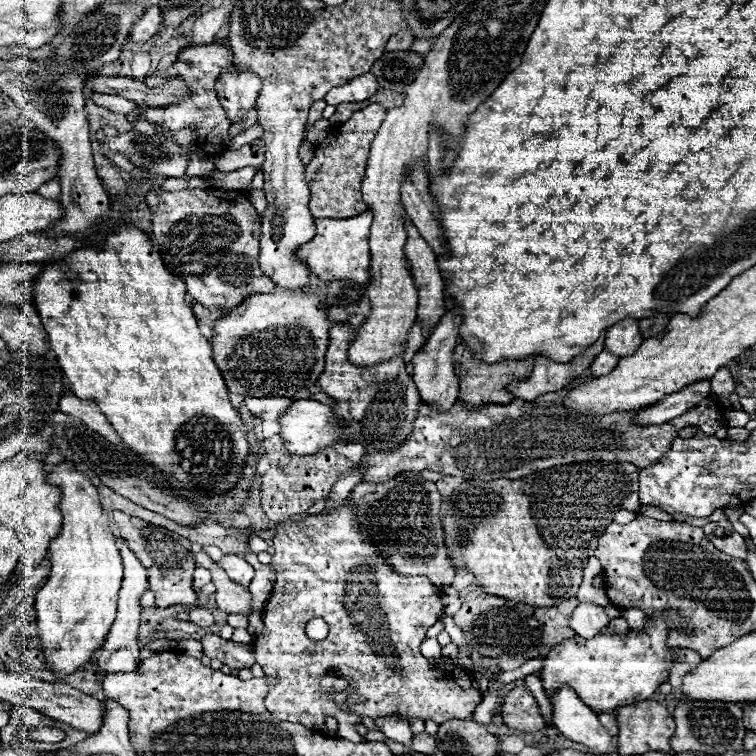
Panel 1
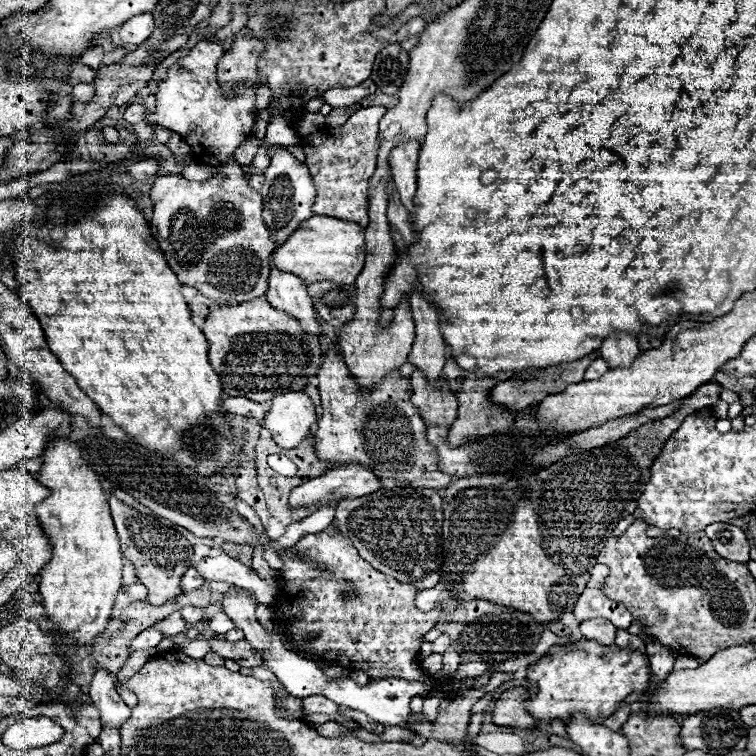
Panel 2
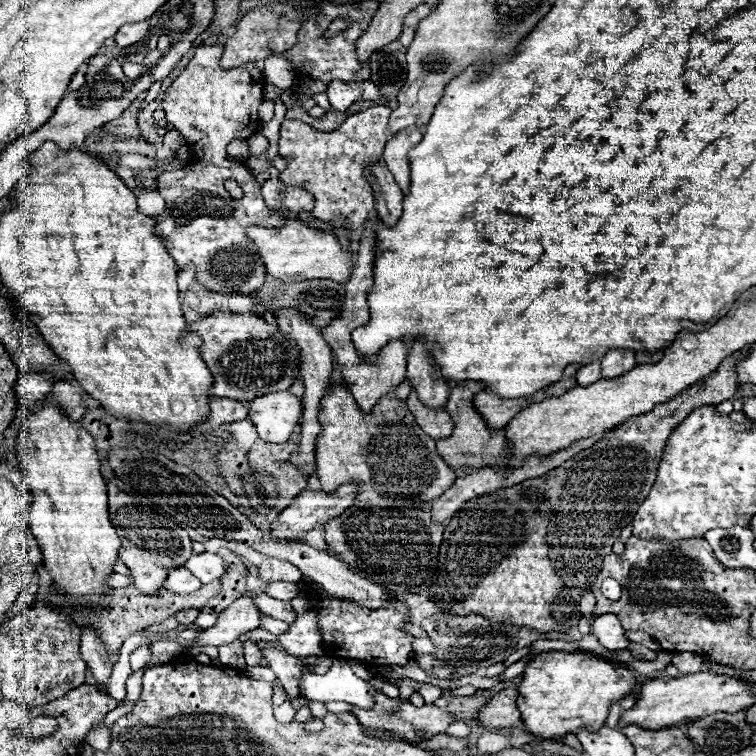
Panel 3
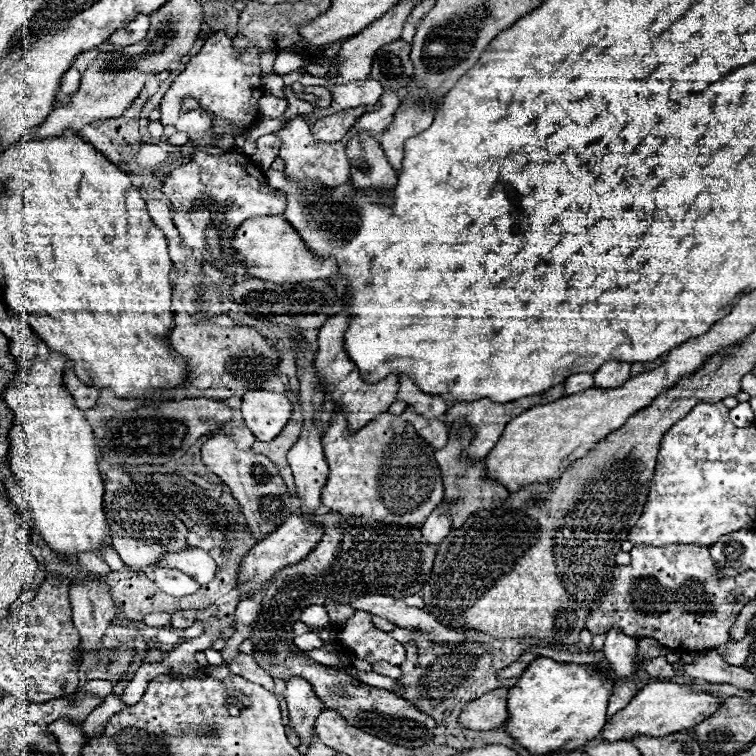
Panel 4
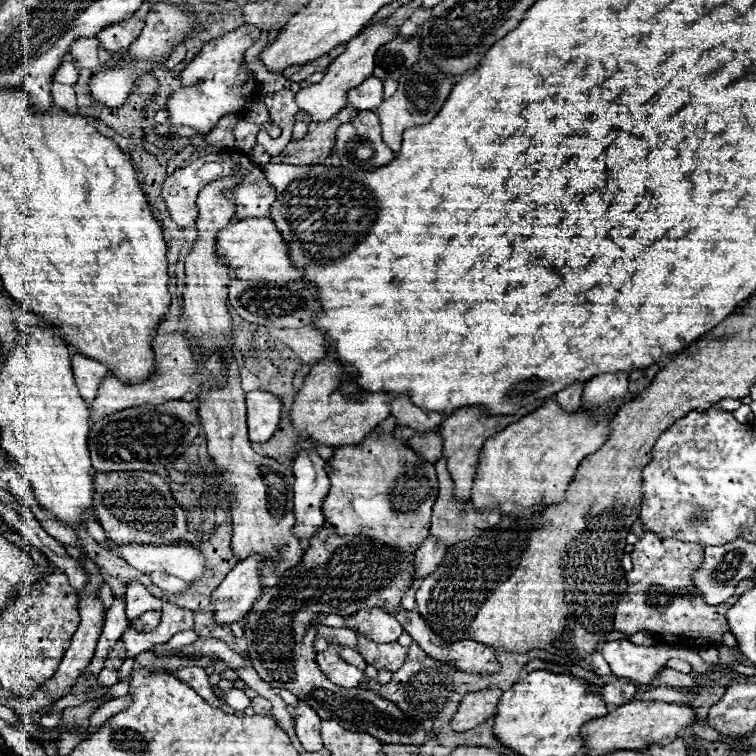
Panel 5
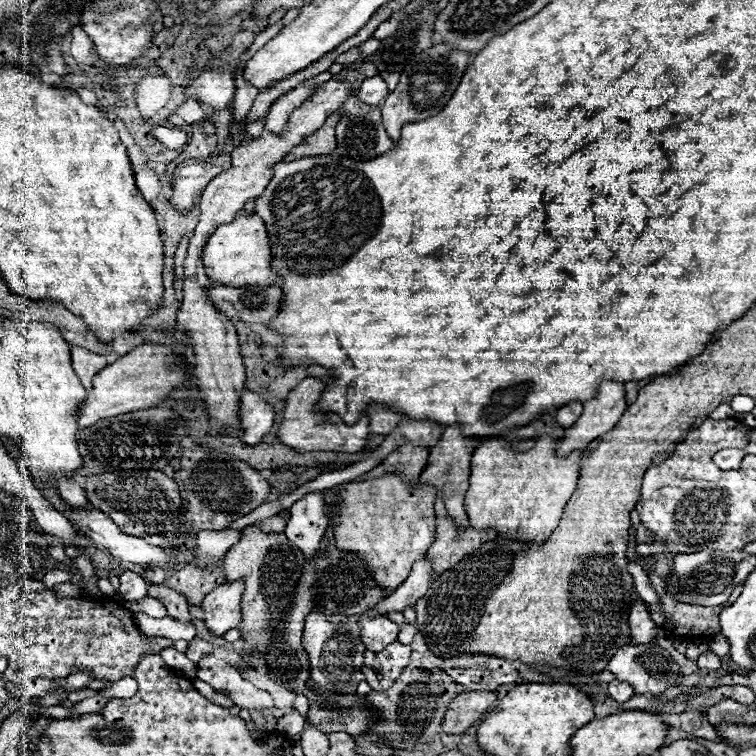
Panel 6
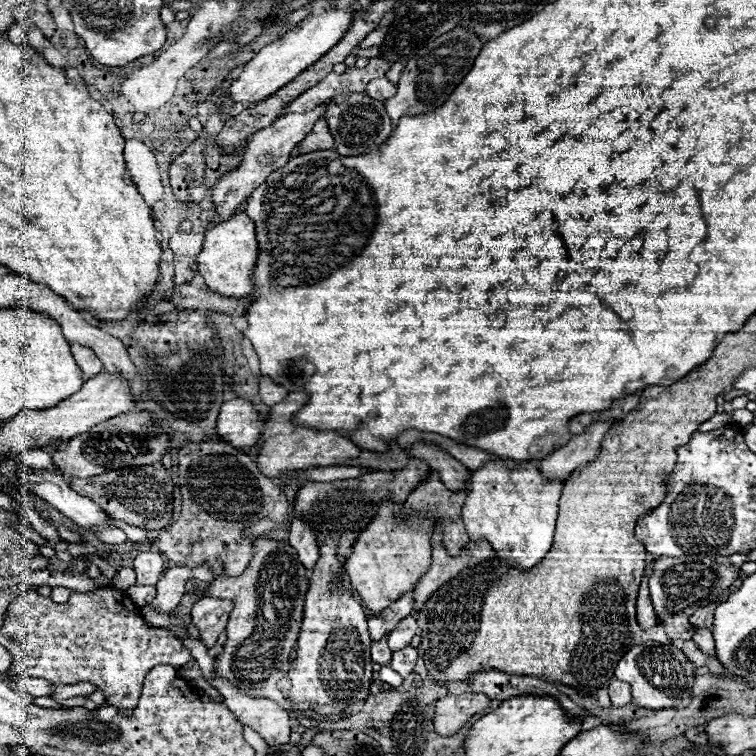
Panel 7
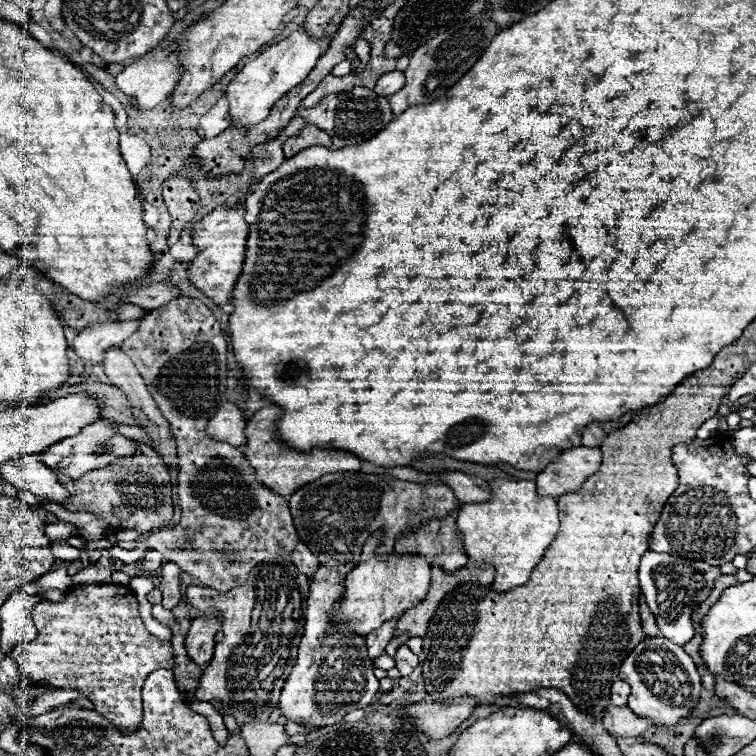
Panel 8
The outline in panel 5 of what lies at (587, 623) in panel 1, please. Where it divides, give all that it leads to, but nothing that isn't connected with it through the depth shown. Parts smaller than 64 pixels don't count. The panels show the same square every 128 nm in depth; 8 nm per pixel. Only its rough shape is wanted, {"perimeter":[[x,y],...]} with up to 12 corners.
{"perimeter":[[604,644],[614,676],[652,684],[670,658],[700,674],[714,668],[690,648]]}

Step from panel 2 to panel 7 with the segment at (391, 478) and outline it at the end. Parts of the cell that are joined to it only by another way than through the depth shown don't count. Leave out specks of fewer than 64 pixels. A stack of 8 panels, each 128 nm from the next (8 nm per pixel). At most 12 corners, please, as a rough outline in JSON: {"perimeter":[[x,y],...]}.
{"perimeter":[[382,502],[346,562],[366,616],[428,572],[434,520]]}

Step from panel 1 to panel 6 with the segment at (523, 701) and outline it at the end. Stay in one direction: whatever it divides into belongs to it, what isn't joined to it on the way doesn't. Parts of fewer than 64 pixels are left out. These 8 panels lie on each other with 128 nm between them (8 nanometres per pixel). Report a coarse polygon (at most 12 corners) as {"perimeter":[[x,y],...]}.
{"perimeter":[[496,692],[458,694],[442,730],[462,734],[496,702]]}

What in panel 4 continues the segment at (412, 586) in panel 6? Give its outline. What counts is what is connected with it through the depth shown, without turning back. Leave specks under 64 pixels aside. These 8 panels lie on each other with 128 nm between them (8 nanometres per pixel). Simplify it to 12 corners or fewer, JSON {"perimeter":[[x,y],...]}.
{"perimeter":[[436,508],[422,526],[428,544],[440,544],[450,532],[446,508]]}

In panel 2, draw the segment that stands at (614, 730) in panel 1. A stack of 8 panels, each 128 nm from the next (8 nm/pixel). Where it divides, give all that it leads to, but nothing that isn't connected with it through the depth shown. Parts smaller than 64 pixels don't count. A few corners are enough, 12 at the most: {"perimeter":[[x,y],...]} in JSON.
{"perimeter":[[618,708],[602,724],[610,730],[620,730],[632,708]]}

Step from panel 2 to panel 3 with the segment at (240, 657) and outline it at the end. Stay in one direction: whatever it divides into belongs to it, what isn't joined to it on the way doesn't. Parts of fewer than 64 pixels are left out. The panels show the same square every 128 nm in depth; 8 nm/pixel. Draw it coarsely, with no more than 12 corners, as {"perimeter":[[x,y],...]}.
{"perimeter":[[244,642],[248,666],[268,666],[268,660],[253,642]]}

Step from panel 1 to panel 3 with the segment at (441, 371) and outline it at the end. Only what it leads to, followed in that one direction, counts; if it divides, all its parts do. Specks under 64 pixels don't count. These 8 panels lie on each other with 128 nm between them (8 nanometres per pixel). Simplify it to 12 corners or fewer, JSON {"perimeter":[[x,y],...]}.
{"perimeter":[[416,392],[406,400],[418,426],[434,440],[452,434],[448,412],[426,408]]}

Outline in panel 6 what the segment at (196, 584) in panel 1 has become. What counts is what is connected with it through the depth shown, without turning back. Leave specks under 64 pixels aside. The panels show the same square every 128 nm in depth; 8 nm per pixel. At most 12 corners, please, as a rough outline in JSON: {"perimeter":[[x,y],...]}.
{"perimeter":[[146,566],[142,576],[150,584],[164,584],[160,566]]}

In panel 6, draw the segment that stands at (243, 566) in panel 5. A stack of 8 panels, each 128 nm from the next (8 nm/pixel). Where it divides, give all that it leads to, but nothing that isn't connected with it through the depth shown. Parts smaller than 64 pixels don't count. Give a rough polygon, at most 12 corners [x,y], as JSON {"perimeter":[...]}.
{"perimeter":[[244,582],[222,584],[200,604],[204,624],[222,636],[240,624]]}

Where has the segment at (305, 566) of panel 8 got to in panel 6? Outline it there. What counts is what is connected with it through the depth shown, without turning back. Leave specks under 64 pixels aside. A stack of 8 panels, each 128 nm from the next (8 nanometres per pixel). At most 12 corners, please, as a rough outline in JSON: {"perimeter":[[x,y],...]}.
{"perimeter":[[322,492],[290,508],[284,534],[310,560],[320,550],[328,518]]}

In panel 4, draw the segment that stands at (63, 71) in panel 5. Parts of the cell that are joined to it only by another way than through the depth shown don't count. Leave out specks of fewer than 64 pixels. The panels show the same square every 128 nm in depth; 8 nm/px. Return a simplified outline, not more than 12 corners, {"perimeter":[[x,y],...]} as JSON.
{"perimeter":[[72,66],[60,82],[66,94],[80,86],[80,72]]}

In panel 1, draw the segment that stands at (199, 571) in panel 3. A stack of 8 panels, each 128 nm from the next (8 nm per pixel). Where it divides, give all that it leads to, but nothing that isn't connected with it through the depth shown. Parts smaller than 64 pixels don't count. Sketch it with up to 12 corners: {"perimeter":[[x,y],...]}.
{"perimeter":[[240,556],[216,562],[236,584],[248,586],[254,568]]}

